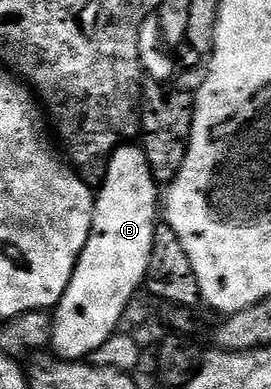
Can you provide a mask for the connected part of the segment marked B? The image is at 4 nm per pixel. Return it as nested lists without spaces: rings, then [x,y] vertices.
[[[136,144],[120,145],[119,148],[113,152],[110,161],[108,161],[108,171],[104,177],[104,182],[98,187],[98,193],[94,198],[96,207],[92,213],[92,227],[90,228],[90,236],[86,240],[86,248],[82,248],[82,256],[74,268],[74,276],[70,280],[70,284],[66,288],[62,300],[54,307],[52,341],[50,346],[61,359],[84,360],[94,352],[94,348],[102,348],[102,344],[106,344],[106,340],[111,334],[117,333],[116,325],[118,324],[118,320],[122,317],[122,312],[126,311],[126,304],[129,303],[130,298],[145,285],[148,277],[148,265],[150,264],[150,248],[154,244],[154,232],[158,225],[158,190],[156,194],[156,189],[158,189],[158,183],[150,172],[150,164],[148,163],[148,158],[145,156],[143,149]]]

